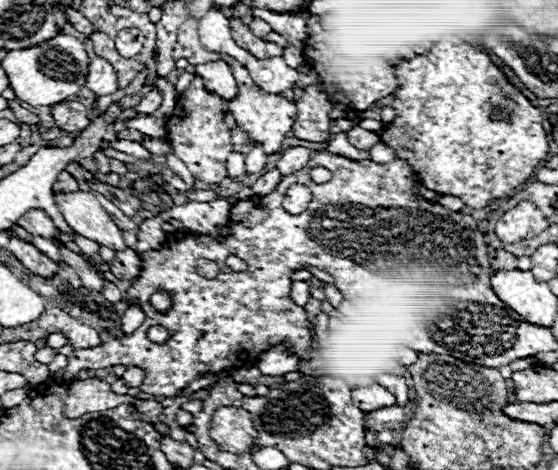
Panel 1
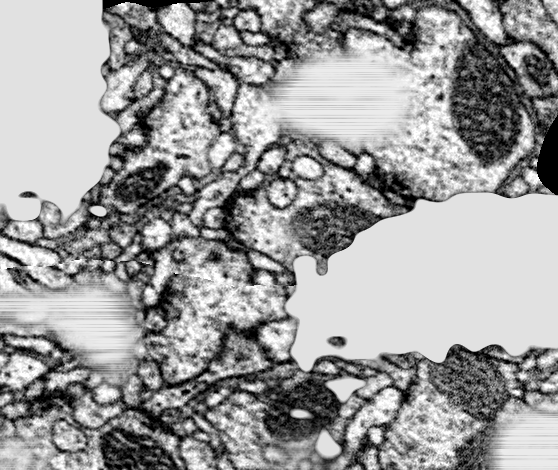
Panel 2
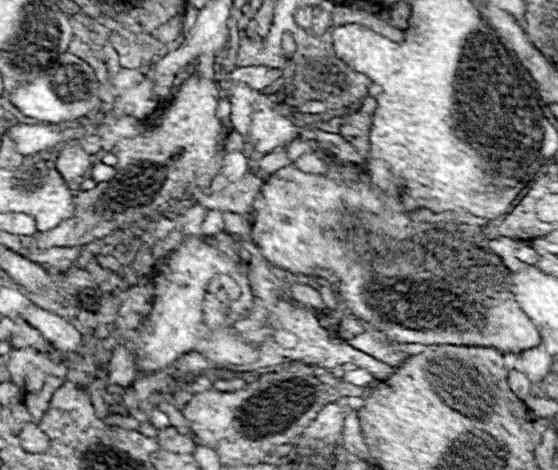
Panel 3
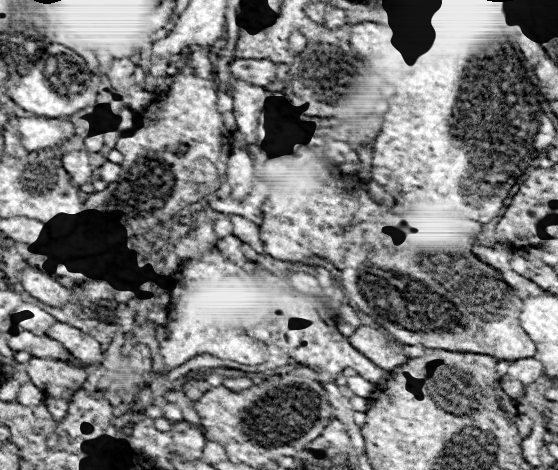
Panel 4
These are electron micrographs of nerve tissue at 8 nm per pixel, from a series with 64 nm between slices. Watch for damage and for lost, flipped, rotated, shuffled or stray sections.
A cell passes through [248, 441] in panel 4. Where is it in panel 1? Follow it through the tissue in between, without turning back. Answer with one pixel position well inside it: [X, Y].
[316, 425]

